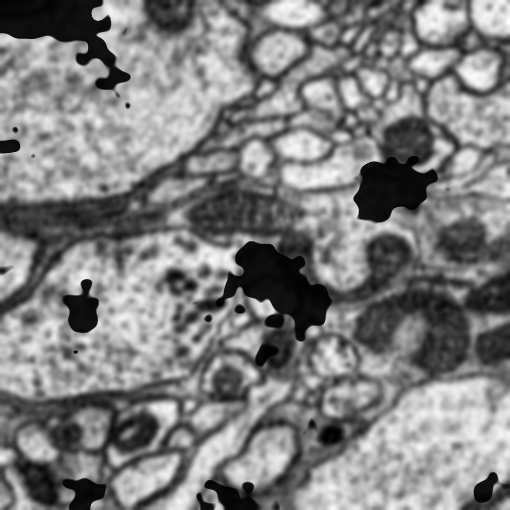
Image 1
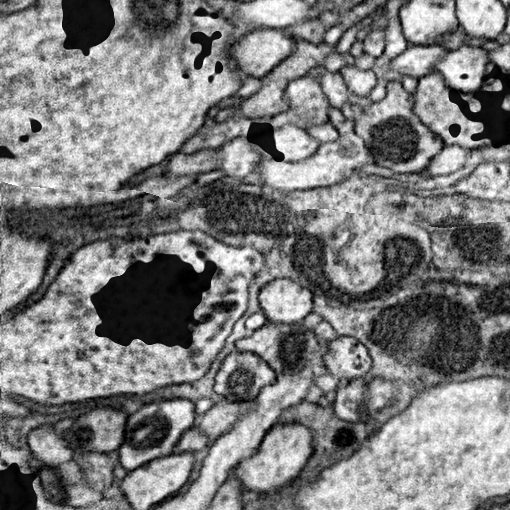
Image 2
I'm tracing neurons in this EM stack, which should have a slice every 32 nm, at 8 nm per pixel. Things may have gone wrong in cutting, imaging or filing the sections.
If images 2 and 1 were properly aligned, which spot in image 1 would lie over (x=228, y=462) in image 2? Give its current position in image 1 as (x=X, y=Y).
(x=215, y=461)

